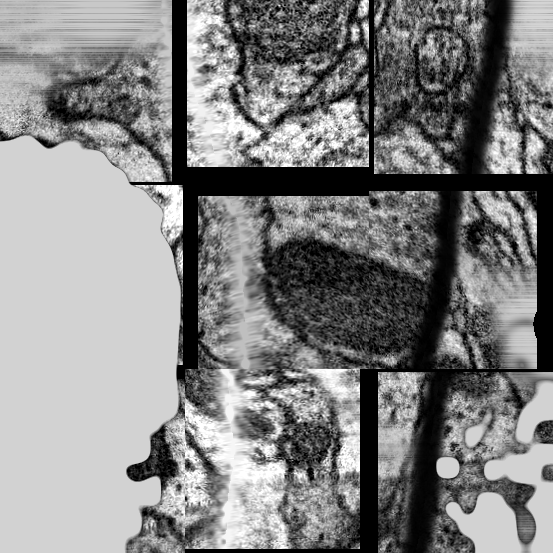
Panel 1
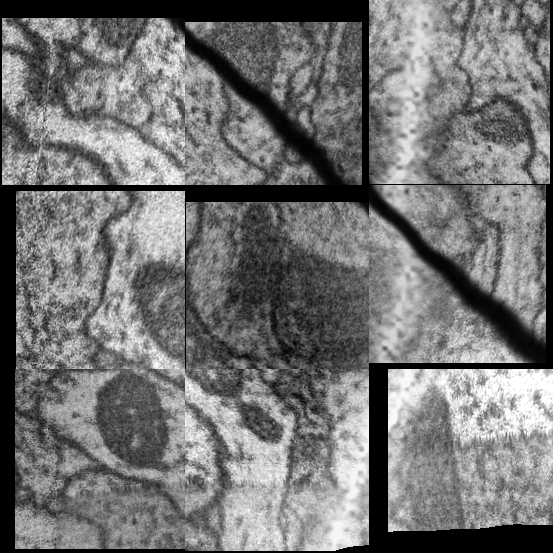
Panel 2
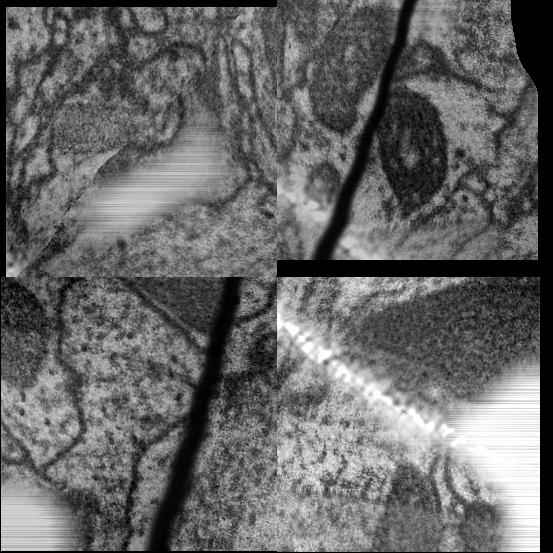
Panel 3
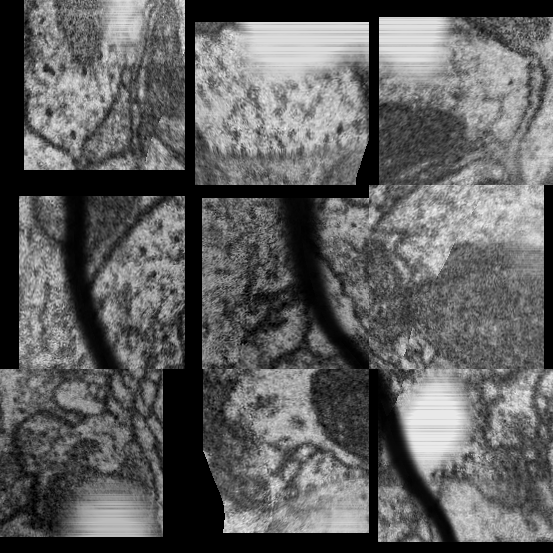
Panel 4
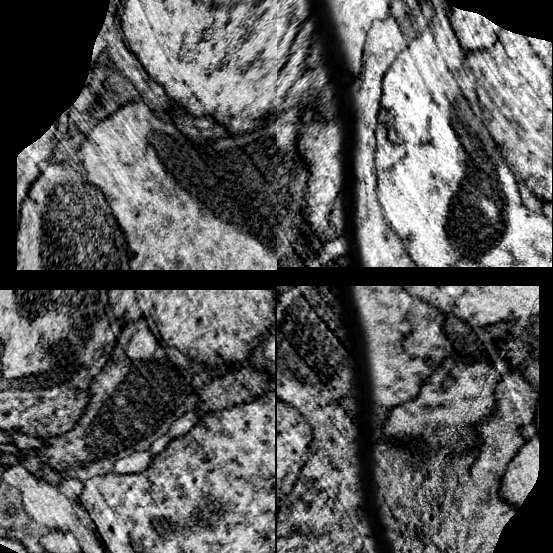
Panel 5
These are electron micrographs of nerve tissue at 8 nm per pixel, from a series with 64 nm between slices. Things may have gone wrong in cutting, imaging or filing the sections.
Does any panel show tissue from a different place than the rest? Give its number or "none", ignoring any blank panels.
none

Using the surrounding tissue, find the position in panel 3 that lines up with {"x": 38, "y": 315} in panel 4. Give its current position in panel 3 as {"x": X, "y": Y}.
{"x": 261, "y": 359}

